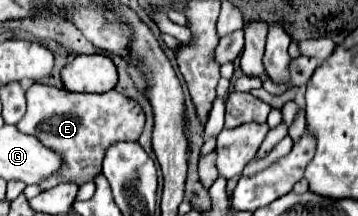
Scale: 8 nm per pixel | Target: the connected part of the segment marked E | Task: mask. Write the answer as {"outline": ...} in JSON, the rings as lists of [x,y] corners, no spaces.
{"outline":[[[33,83],[27,89],[27,113],[17,123],[17,129],[21,133],[37,137],[45,147],[63,155],[65,167],[61,167],[59,175],[53,175],[47,183],[41,183],[43,189],[51,189],[61,181],[73,181],[77,185],[91,181],[93,175],[97,175],[97,171],[101,171],[101,159],[103,159],[105,147],[109,147],[109,143],[117,143],[117,141],[137,141],[143,131],[143,125],[145,125],[145,115],[141,111],[141,107],[117,91],[109,91],[109,93],[101,93],[101,95],[69,93],[65,89],[49,87],[43,83]]]}

